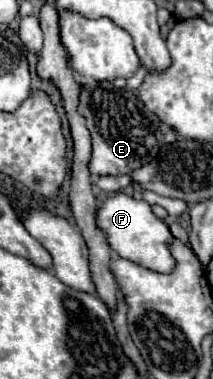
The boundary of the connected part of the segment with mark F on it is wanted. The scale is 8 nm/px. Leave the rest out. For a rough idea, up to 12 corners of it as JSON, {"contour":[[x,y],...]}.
{"contour":[[125,193],[95,217],[123,259],[169,273],[175,261],[165,221]]}

